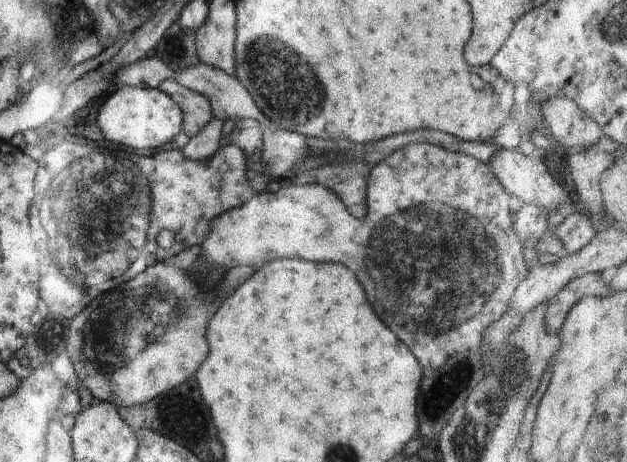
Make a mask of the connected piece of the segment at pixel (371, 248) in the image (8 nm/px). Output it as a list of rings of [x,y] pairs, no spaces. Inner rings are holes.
[[[407,145],[405,149],[395,151],[393,155],[388,155],[383,161],[374,165],[371,171],[370,191],[366,196],[367,213],[363,217],[353,217],[347,208],[343,205],[338,195],[323,187],[323,185],[298,185],[292,182],[281,185],[275,193],[269,191],[256,192],[251,199],[237,209],[229,209],[215,217],[211,223],[211,233],[201,244],[201,257],[207,263],[215,264],[217,267],[231,269],[241,265],[251,265],[258,269],[263,265],[263,261],[271,259],[301,257],[301,259],[311,259],[313,263],[325,261],[337,261],[349,267],[361,285],[365,287],[367,299],[373,305],[377,317],[385,321],[387,327],[411,349],[415,359],[421,363],[421,367],[441,367],[454,353],[463,353],[463,351],[480,350],[483,343],[483,332],[489,325],[493,325],[510,308],[511,297],[517,286],[525,279],[528,274],[527,263],[523,259],[524,240],[514,231],[514,216],[509,209],[509,199],[511,195],[499,183],[495,174],[490,170],[488,164],[481,163],[479,160],[469,155],[452,152],[451,150],[439,149],[435,145]],[[395,273],[403,273],[403,279],[397,281]]]

